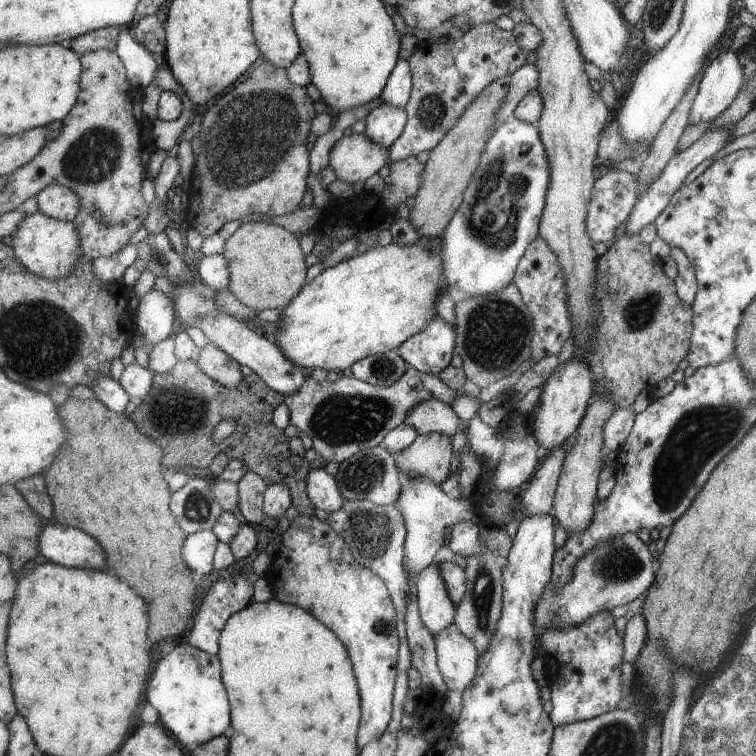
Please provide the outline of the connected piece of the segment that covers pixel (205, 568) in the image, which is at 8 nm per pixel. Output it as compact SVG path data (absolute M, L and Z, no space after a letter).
M201 529L197 534L185 538L185 564L200 576L205 576L212 569L212 556L217 544L216 536L211 529Z

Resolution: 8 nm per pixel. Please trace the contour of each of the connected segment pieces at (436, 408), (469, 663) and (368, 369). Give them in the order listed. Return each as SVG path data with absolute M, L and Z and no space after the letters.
M435 399L418 402L407 411L403 423L411 425L416 433L445 433L451 438L457 430L459 417L451 406Z
M451 622L447 628L432 637L435 642L436 663L447 690L462 692L475 678L479 651L475 643L456 628L457 625Z
M391 349L380 355L369 355L350 366L352 377L360 381L386 387L399 381L407 363L401 358L397 349Z

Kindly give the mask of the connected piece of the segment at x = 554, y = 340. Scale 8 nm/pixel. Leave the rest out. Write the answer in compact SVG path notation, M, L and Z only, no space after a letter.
M537 236L524 250L516 268L516 276L512 278L512 283L518 288L521 300L532 318L533 336L530 340L529 359L536 363L544 356L557 355L571 334L567 284L565 284L563 268L556 262L556 256L541 237Z

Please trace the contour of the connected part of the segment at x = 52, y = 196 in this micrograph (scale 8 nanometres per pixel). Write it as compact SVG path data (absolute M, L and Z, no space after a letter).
M65 185L46 186L38 195L39 210L57 220L74 221L81 210L80 195Z

